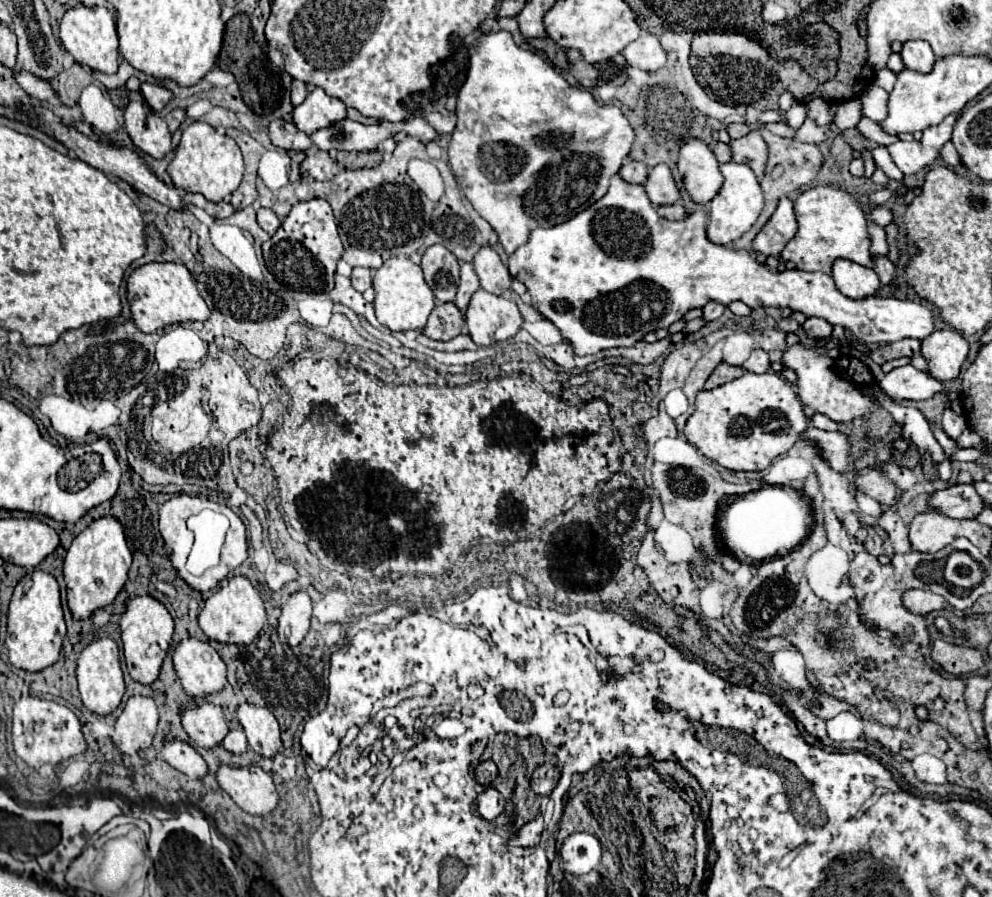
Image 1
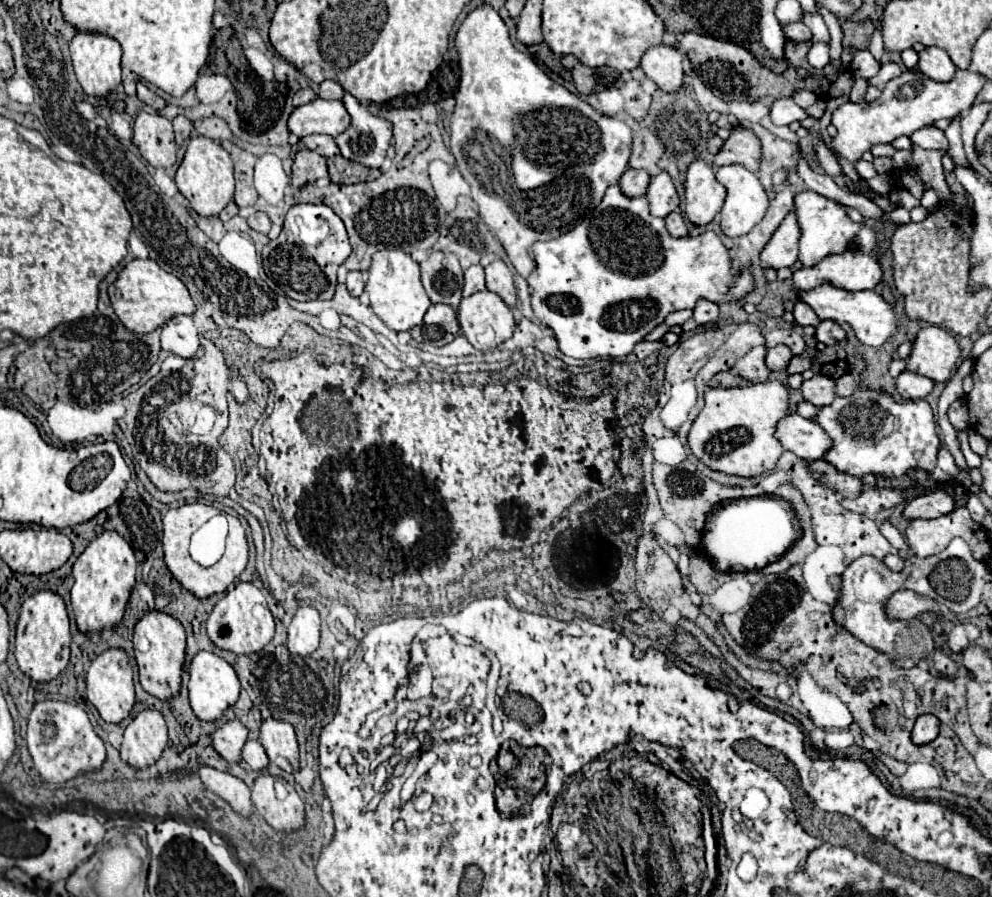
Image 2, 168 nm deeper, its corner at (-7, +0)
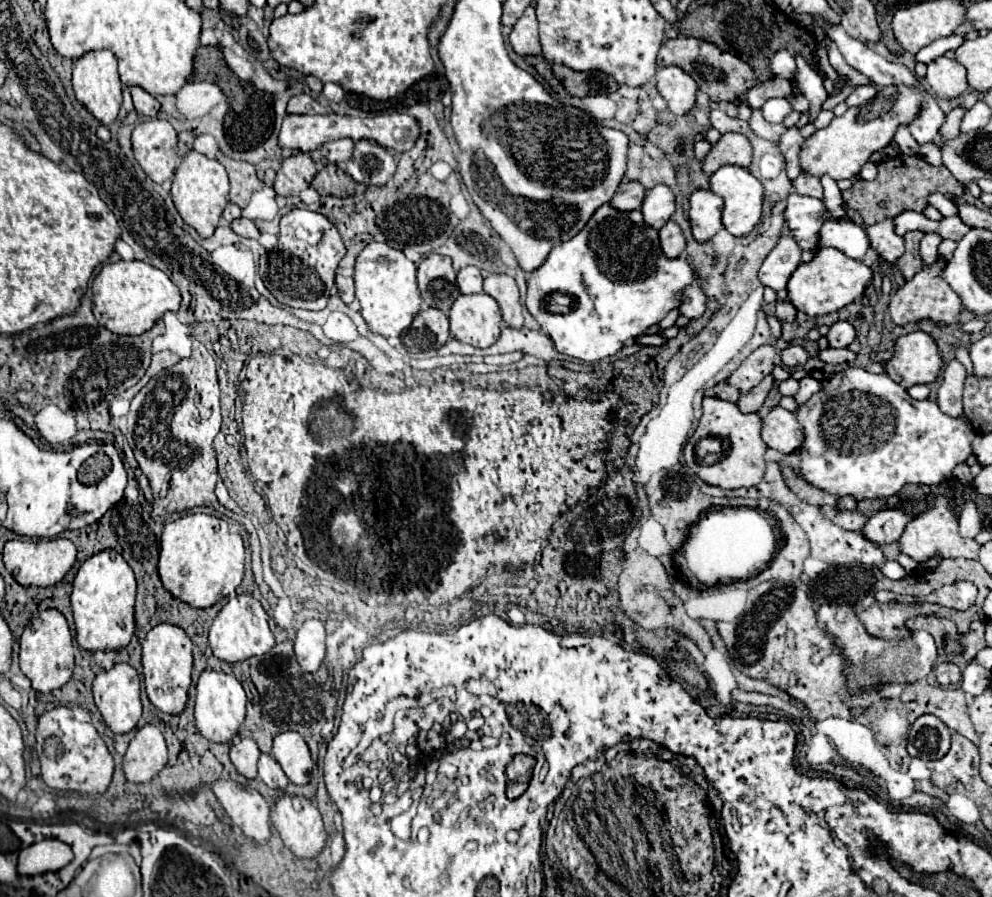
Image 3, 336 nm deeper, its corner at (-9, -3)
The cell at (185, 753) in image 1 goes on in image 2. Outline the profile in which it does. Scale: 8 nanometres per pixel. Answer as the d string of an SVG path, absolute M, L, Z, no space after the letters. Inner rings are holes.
M209 765L199 767L199 777L209 791L223 797L237 813L251 815L251 809L253 809L251 807L251 791L241 779L237 779L225 771L217 771Z

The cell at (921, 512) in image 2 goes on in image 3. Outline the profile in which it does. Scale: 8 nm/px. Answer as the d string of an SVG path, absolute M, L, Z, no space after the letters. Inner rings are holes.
M879 510L873 518L869 518L861 532L873 544L885 546L899 540L909 520L911 516L907 516L903 510Z

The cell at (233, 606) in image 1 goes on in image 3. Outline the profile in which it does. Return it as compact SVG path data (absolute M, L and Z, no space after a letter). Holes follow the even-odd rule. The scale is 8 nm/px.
M239 594L229 598L229 602L221 608L221 612L217 614L209 630L209 646L215 658L227 664L241 662L251 656L263 656L273 648L273 644L275 644L275 638L269 630L269 616L263 610L261 602L255 600L251 594Z

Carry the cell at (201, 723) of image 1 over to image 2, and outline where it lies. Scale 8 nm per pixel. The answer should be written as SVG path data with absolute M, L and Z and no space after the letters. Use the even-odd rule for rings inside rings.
M229 719L211 733L211 741L223 759L241 761L241 749L247 741L247 727L237 719Z

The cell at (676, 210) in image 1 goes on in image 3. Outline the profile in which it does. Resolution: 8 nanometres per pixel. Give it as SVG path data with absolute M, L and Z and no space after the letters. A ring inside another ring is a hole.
M669 220L661 230L659 230L659 242L661 242L661 250L667 258L679 258L685 252L685 238L681 228Z

